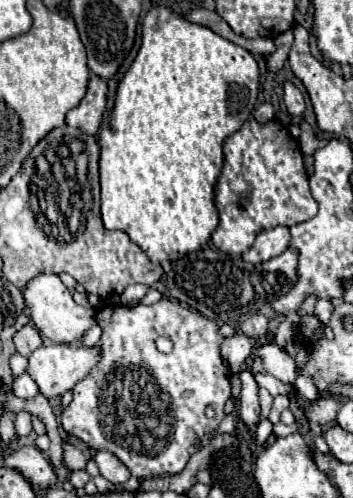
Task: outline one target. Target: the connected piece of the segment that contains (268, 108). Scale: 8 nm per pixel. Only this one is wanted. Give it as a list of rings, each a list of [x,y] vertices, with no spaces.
[[[262,103],[262,105],[254,111],[254,119],[260,121],[262,125],[268,123],[268,121],[272,121],[272,119],[274,119],[274,107],[272,107],[270,103]]]

